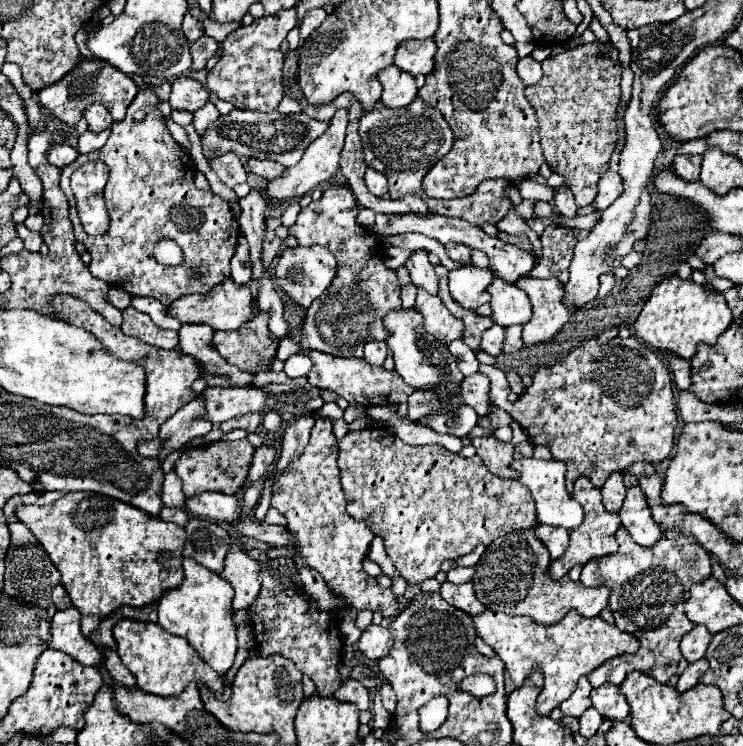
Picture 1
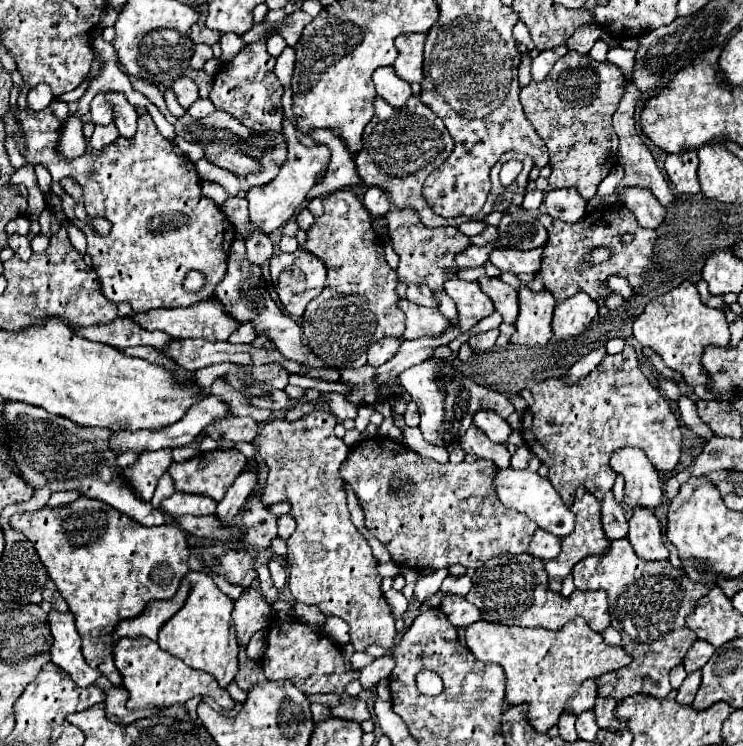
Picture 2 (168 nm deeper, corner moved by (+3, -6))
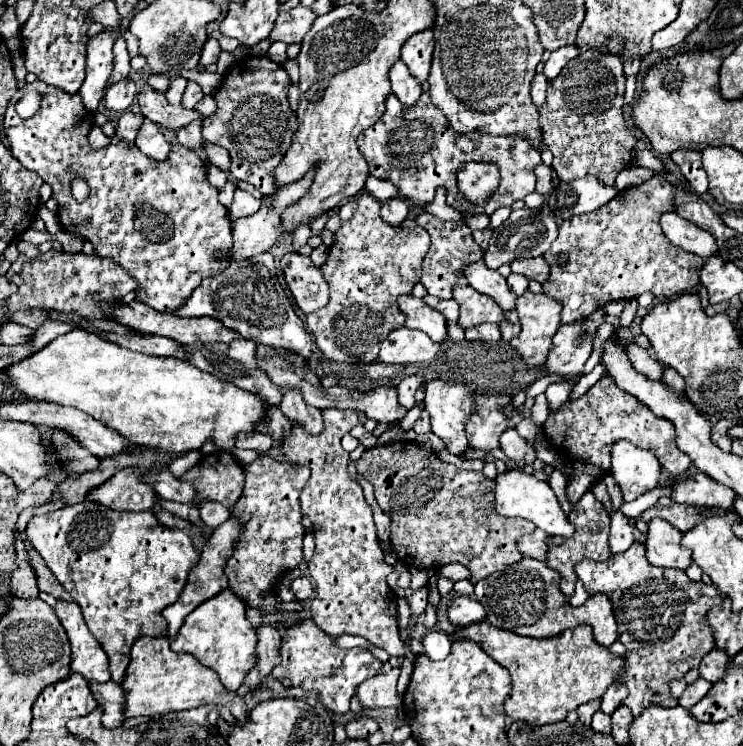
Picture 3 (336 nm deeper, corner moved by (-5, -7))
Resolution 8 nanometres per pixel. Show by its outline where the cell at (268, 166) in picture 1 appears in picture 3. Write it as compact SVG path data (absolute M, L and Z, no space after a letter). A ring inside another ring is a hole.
M204 143L204 149L208 153L208 159L214 167L222 169L228 173L230 169L230 157L228 157L228 151L224 147L218 147L218 145L212 145L212 143Z

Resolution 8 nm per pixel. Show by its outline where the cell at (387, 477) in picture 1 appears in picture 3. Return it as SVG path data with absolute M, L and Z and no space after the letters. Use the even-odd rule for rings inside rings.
M394 441L364 451L356 469L374 485L378 505L392 519L392 547L408 567L440 569L448 563L460 563L472 571L472 581L476 583L520 561L524 555L520 555L516 543L520 535L528 535L536 529L536 525L526 519L500 517L492 507L492 479L478 471L464 471L444 463L416 443Z

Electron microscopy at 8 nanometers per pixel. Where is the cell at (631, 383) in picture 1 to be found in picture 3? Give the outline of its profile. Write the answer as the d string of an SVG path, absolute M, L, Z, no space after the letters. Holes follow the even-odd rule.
M604 375L582 397L566 401L556 413L550 411L542 429L546 433L550 449L560 453L566 459L566 465L572 469L566 485L568 503L576 503L604 475L610 473L612 443L622 439L634 443L636 447L652 451L658 457L660 465L672 475L682 475L692 463L688 455L684 455L676 445L672 421L652 415L652 411L648 411L648 407L644 407L640 401L636 401L636 397L618 389L610 375Z

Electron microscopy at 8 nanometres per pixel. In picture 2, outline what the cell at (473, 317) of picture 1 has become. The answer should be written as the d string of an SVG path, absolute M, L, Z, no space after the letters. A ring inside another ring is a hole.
M390 210L384 216L390 232L390 242L394 252L400 256L398 262L398 280L404 284L426 284L434 293L439 302L438 309L448 320L456 324L458 321L457 310L453 300L444 291L443 285L446 280L454 278L453 270L458 270L454 256L458 252L464 252L468 248L468 236L458 234L456 228L452 226L442 226L442 228L426 228L418 214L414 210Z

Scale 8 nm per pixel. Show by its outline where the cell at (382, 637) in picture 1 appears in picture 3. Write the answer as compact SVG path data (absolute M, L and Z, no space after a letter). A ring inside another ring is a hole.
M400 667L390 669L388 673L380 673L372 679L366 679L358 687L358 697L364 707L402 707L402 699L396 693L396 681L400 675Z

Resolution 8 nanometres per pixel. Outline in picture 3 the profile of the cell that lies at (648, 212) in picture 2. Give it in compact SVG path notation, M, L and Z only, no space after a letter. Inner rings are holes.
M674 211L664 213L664 217L660 219L660 227L662 227L664 235L676 247L680 247L688 253L696 253L696 255L706 259L706 257L714 255L718 249L716 239L708 231L702 231L694 223L688 223L684 217L676 215Z

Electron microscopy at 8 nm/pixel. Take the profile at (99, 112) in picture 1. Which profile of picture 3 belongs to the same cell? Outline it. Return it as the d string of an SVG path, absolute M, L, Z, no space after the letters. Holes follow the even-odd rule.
M124 79L106 89L104 103L106 103L106 109L114 113L124 113L134 103L134 97L136 97L136 83L132 79Z

